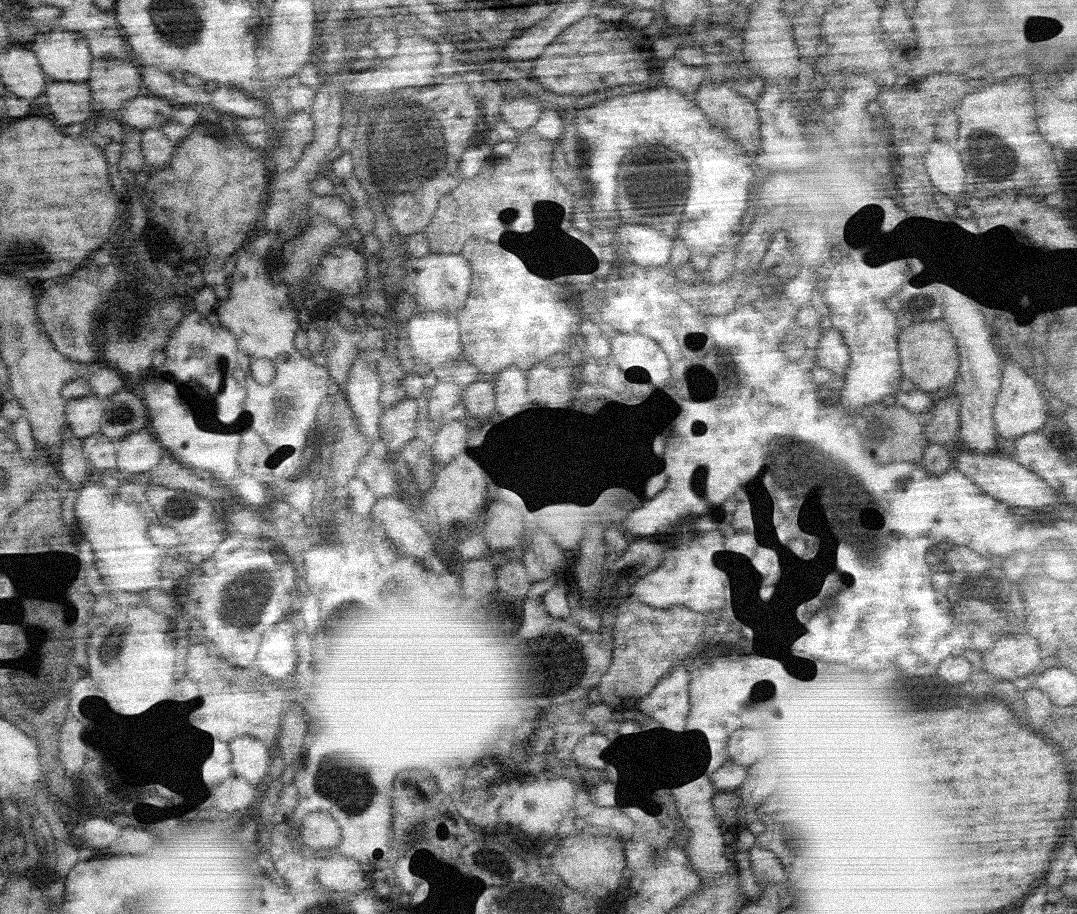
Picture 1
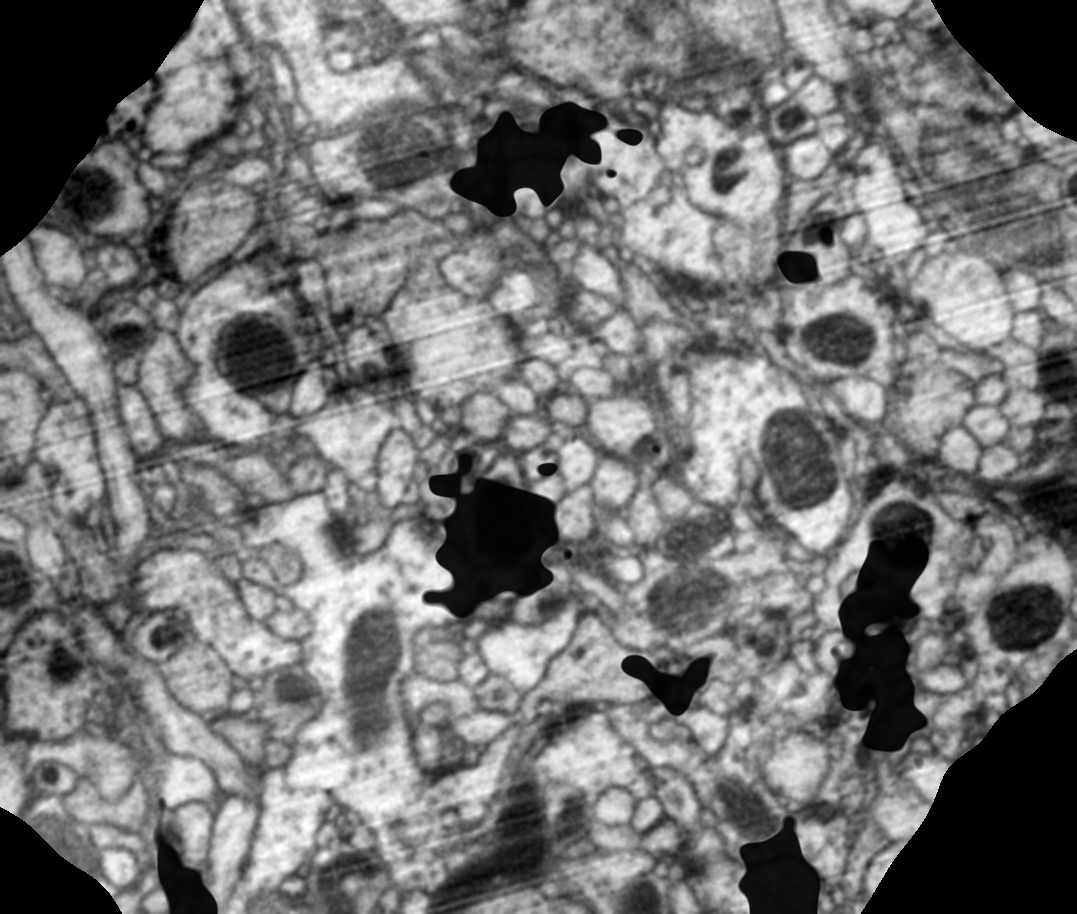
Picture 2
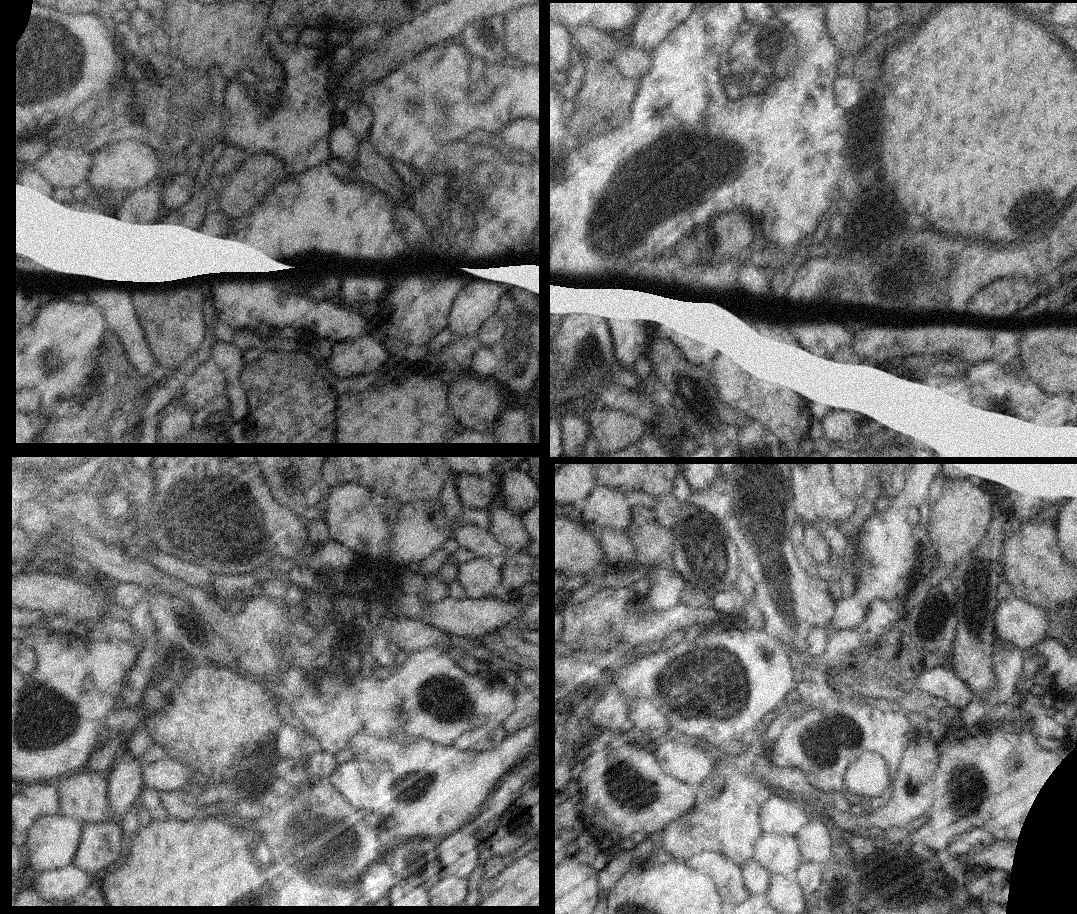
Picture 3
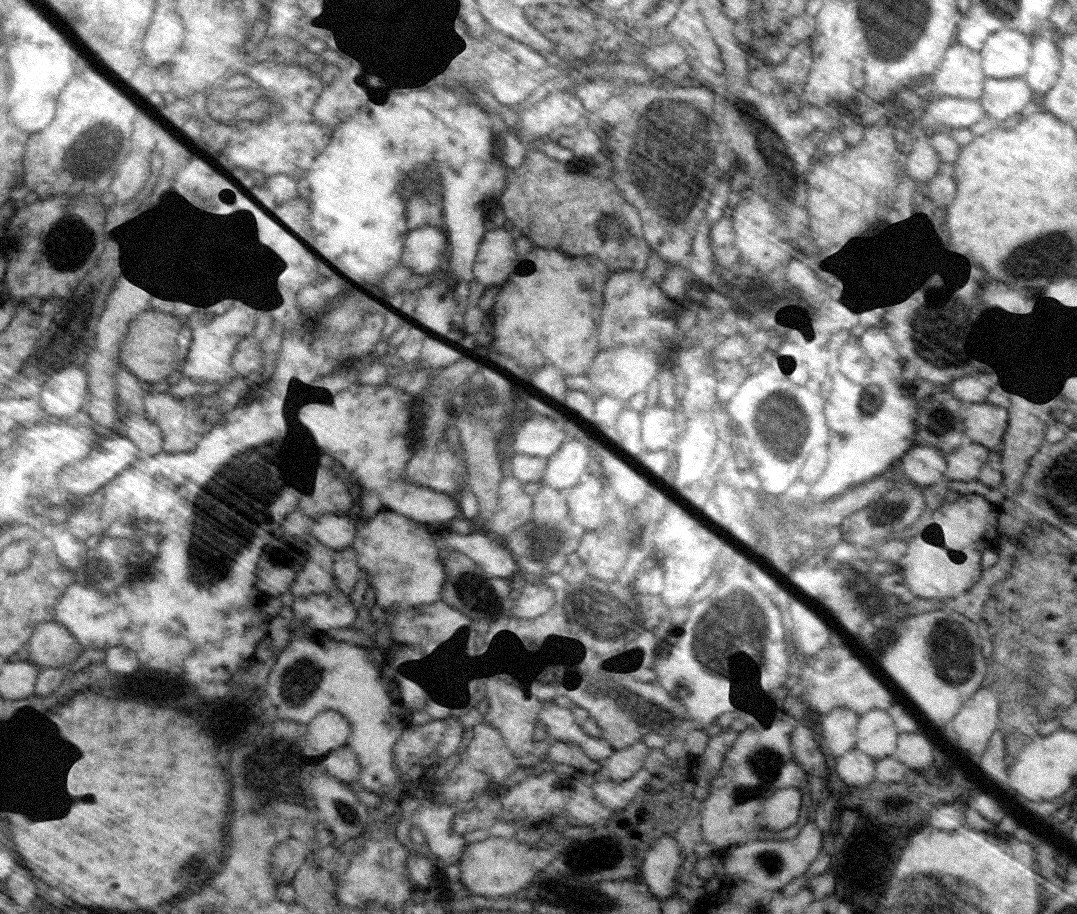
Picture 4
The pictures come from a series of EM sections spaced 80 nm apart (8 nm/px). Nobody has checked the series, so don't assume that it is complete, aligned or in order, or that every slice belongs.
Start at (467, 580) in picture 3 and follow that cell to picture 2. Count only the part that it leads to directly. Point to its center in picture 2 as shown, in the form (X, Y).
(618, 334)

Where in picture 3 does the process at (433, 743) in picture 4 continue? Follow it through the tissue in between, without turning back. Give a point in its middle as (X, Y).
(972, 336)

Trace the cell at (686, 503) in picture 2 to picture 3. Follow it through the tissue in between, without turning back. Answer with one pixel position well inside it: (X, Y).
(655, 543)

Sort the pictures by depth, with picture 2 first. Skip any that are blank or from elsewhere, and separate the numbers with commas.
2, 1, 3, 4

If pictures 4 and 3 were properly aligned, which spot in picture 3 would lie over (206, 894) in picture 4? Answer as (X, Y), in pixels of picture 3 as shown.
(1052, 229)

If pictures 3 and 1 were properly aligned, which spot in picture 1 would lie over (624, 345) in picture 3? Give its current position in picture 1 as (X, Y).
(641, 515)

